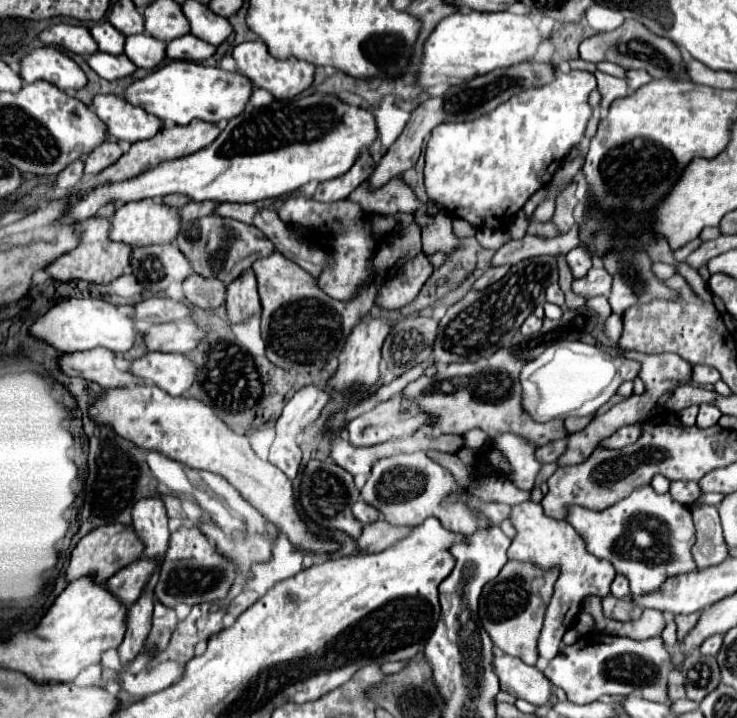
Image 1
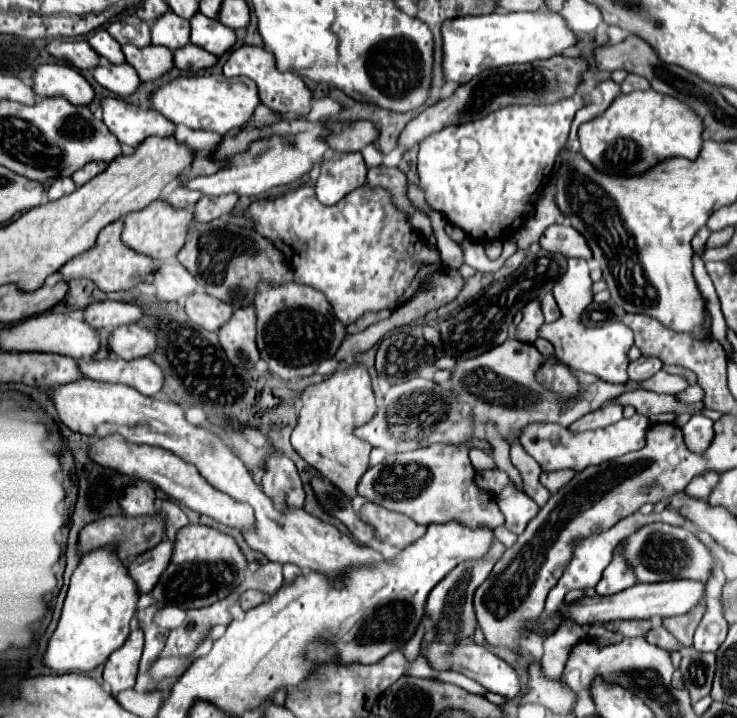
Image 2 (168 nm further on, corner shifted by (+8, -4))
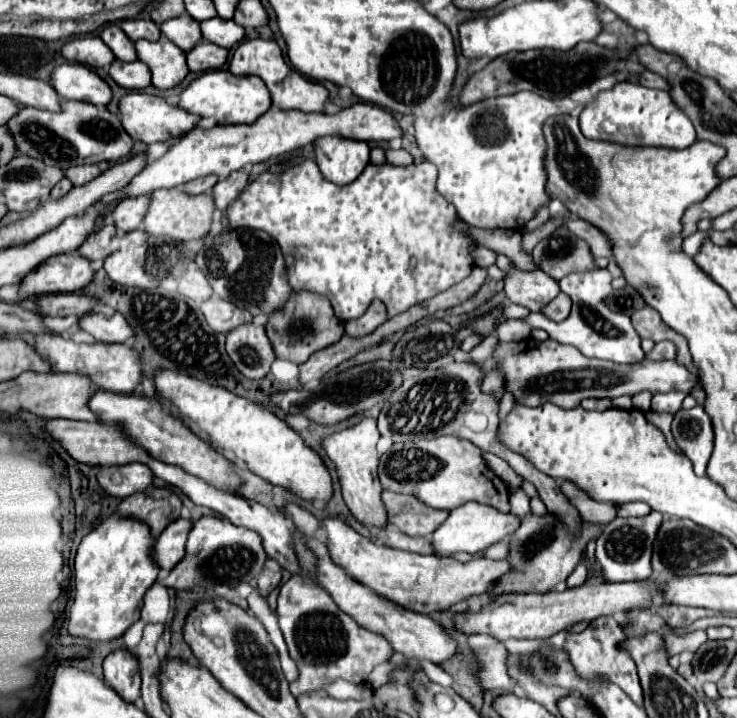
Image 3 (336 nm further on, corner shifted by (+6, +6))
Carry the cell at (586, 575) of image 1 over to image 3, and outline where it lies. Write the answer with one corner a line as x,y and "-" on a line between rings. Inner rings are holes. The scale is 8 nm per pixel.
512,490
510,492
510,506
512,514
524,518
530,514
530,498
524,494
524,490

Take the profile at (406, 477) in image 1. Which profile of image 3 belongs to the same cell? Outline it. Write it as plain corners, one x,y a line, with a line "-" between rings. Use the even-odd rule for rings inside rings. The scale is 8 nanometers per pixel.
440,436
432,440
398,442
380,458
378,474
386,490
416,494
416,498
420,498
424,504
438,510
452,510
474,500
494,506
500,512
510,512
508,486
502,480
496,484
496,474
486,466
482,450
468,440

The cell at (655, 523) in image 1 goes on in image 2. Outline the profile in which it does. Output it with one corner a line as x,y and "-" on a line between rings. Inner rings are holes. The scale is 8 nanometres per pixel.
652,522
626,536
620,544
620,554
634,572
638,582
662,582
674,578
690,578
706,582
710,576
710,552
708,548
686,528

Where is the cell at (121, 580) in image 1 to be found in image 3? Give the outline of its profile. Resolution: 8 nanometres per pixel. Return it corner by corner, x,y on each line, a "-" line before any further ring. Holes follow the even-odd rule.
178,518
176,522
168,524
164,534
160,534
154,546
154,560
160,564
160,568
172,570
172,566
176,566
176,562
184,558
186,554
184,546
190,530
192,530
192,522
186,518

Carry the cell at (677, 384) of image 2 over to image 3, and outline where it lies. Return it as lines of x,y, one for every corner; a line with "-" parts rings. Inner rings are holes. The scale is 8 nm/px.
522,340
500,342
492,368
500,368
506,378
506,390
514,394
514,400
524,406
540,406
552,402
562,408
576,408
584,398
618,398
634,396
638,392
686,392
690,394
698,384
698,378
682,364
674,360
642,360
638,364
616,364
608,360
594,360
582,356
574,346
564,346
554,340

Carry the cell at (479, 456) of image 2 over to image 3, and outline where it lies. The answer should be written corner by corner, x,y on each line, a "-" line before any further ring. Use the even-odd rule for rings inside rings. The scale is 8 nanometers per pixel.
484,454
484,460
486,460
486,464
492,468
492,472
494,472
496,476
500,476
510,488
520,488
520,486
522,486
524,478
518,476
518,474
510,468
510,464
508,464
506,460
496,458
494,454

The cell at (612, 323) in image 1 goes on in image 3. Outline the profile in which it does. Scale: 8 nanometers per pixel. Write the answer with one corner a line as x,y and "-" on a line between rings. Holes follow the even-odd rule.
600,268
596,272
584,272
584,274
568,274
560,280
560,290
570,296
572,300
572,312
562,322
552,322
542,316
528,316
522,320
506,320
496,328
496,334
502,342
520,342
534,328
542,328
548,332
548,336
560,344
576,346
586,358
600,358
610,360
618,364
634,364
644,360
644,350
640,348
640,336
634,330
630,316
626,312
614,311
608,308
606,298
612,296
612,276
606,268

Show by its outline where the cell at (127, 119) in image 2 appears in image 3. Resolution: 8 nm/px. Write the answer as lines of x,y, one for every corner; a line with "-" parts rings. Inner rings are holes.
134,92
134,94
126,94
120,100
120,120
124,124
124,130
128,130
128,134
134,140
140,140
144,144
152,144
152,142
166,142
166,140
172,140
172,138
178,138
178,136
190,132
192,128
198,126
200,116
188,114
182,108
174,108
160,96

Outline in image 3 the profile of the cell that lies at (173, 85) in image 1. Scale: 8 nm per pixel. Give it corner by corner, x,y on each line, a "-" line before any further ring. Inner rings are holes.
210,70
200,78
190,82
190,86
180,94
180,108
202,118
216,118
218,124
248,124
256,122
260,114
268,112
272,106
268,88
258,76
234,76
228,70

